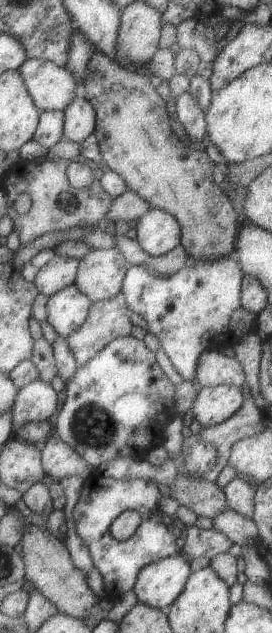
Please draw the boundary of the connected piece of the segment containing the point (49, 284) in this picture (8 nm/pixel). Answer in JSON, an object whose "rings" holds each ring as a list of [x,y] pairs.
{"rings":[[[56,253],[52,260],[39,269],[35,285],[40,294],[50,298],[76,284],[80,265],[80,260]]]}

